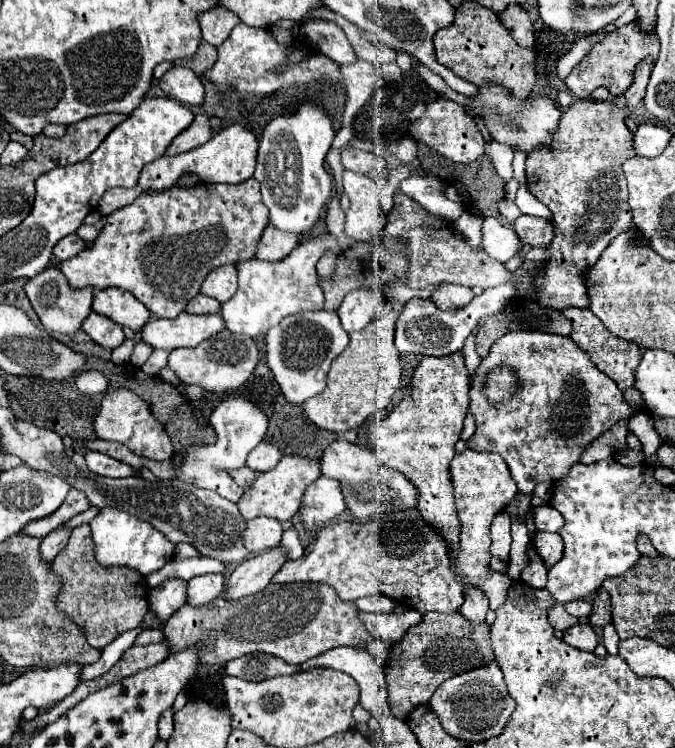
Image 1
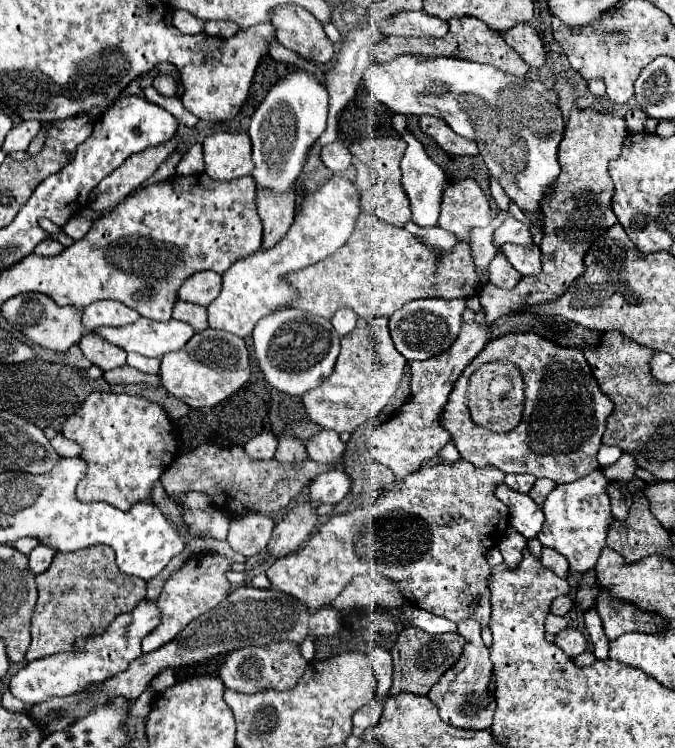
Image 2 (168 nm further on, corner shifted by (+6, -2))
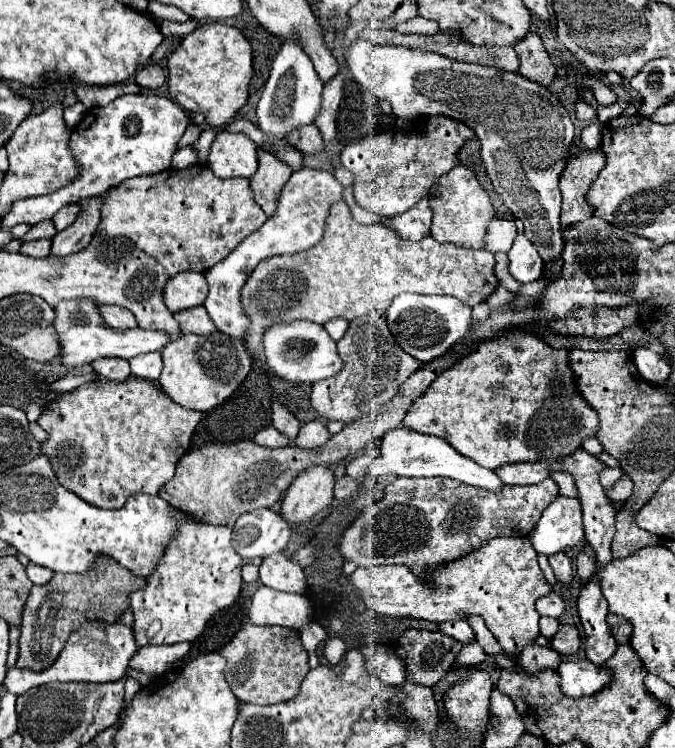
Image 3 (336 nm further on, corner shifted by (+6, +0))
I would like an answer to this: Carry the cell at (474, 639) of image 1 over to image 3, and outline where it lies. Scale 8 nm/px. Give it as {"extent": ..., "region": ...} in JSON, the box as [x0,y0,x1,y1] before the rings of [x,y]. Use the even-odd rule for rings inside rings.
{"extent":[396,628,460,686],"region":[[[410,628],[398,638],[396,654],[406,662],[410,682],[434,686],[450,670],[460,648],[458,640],[442,632]]]}

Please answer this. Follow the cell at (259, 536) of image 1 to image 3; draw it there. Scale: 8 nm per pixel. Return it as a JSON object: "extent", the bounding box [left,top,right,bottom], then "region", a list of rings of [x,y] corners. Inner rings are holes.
{"extent":[232,508,290,558],"region":[[[270,508],[242,514],[232,528],[232,548],[242,558],[266,558],[282,552],[290,540],[290,526]]]}

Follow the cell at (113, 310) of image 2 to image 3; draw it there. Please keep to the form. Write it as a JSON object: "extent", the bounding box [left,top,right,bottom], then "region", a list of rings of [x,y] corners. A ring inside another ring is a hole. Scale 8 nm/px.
{"extent":[100,306,136,330],"region":[[[100,306],[100,314],[102,314],[104,322],[110,328],[116,328],[116,330],[136,328],[134,314],[130,310],[126,310],[126,308],[120,308],[120,306]]]}

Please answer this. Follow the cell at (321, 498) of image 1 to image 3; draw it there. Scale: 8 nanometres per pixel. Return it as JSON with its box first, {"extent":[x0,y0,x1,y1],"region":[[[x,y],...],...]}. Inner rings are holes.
{"extent":[346,428,502,490],"region":[[[394,428],[394,430],[386,432],[386,436],[382,436],[382,442],[380,442],[380,456],[374,462],[366,454],[356,456],[354,460],[348,462],[346,474],[350,478],[362,482],[368,476],[368,466],[370,466],[372,476],[408,476],[408,478],[446,476],[446,478],[454,478],[454,480],[460,480],[464,484],[480,486],[480,488],[486,488],[486,490],[502,488],[502,480],[496,476],[494,470],[482,468],[474,460],[458,454],[446,440],[442,440],[438,436],[418,434],[418,432],[406,430],[406,428]]]}

